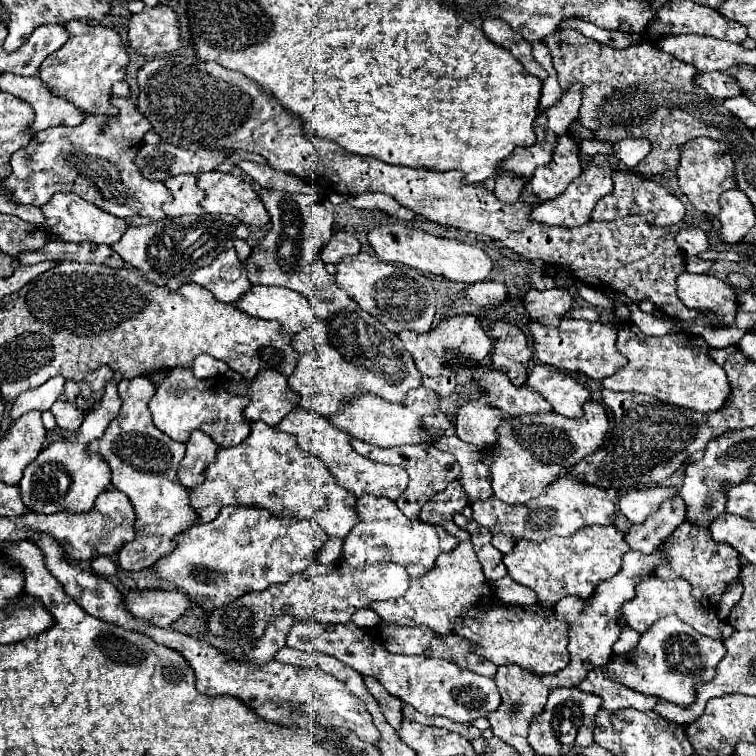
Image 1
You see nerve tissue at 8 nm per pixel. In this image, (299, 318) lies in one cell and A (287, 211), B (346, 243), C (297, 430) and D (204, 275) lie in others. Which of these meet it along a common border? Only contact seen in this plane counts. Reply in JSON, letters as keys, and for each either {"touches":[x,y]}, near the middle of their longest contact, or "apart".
{"A":{"touches":[298,293]},"B":"apart","C":"apart","D":{"touches":[243,293]}}

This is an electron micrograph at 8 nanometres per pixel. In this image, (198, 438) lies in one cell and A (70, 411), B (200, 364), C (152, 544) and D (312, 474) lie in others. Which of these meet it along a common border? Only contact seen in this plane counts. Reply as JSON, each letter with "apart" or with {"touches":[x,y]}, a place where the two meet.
{"A":"apart","B":"apart","C":{"touches":[178,468]},"D":{"touches":[205,469]}}

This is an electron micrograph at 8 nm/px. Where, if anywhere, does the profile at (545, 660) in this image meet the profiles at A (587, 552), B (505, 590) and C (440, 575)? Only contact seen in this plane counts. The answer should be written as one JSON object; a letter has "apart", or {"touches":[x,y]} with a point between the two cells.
{"A":{"touches":[543,605]},"B":{"touches":[525,606]},"C":{"touches":[466,617]}}

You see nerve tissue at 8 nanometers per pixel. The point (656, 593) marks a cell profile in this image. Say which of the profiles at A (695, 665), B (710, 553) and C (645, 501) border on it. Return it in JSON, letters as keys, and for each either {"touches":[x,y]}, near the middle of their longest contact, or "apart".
{"A":{"touches":[684,623]},"B":{"touches":[690,585]},"C":"apart"}

